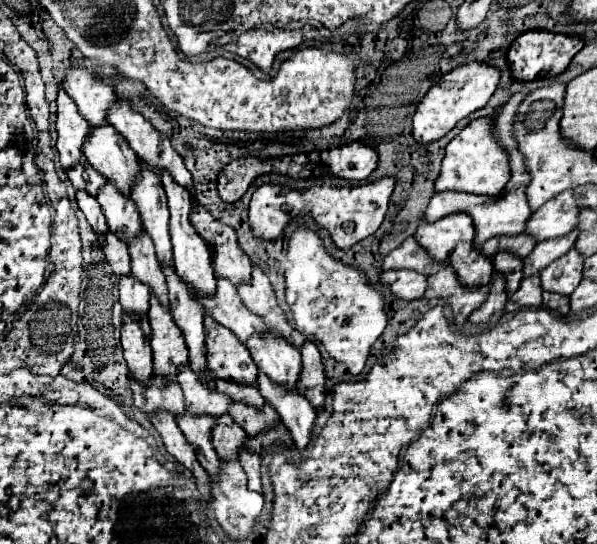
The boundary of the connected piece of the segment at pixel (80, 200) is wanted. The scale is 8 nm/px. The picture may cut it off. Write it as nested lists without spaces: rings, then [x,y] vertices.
[[[77,190],[77,206],[79,210],[85,214],[85,218],[89,220],[89,224],[95,228],[97,234],[105,234],[107,230],[107,220],[103,216],[103,210],[99,208],[99,202],[95,200],[95,196],[91,196],[85,190]]]

